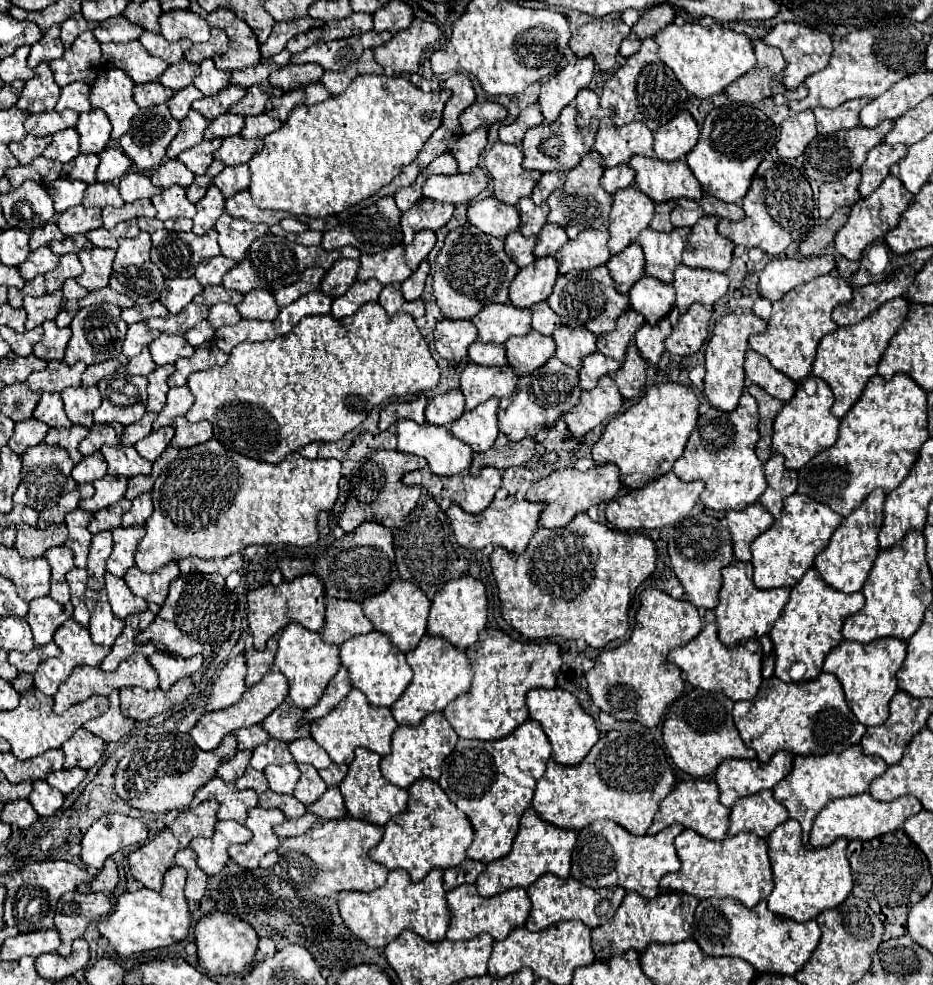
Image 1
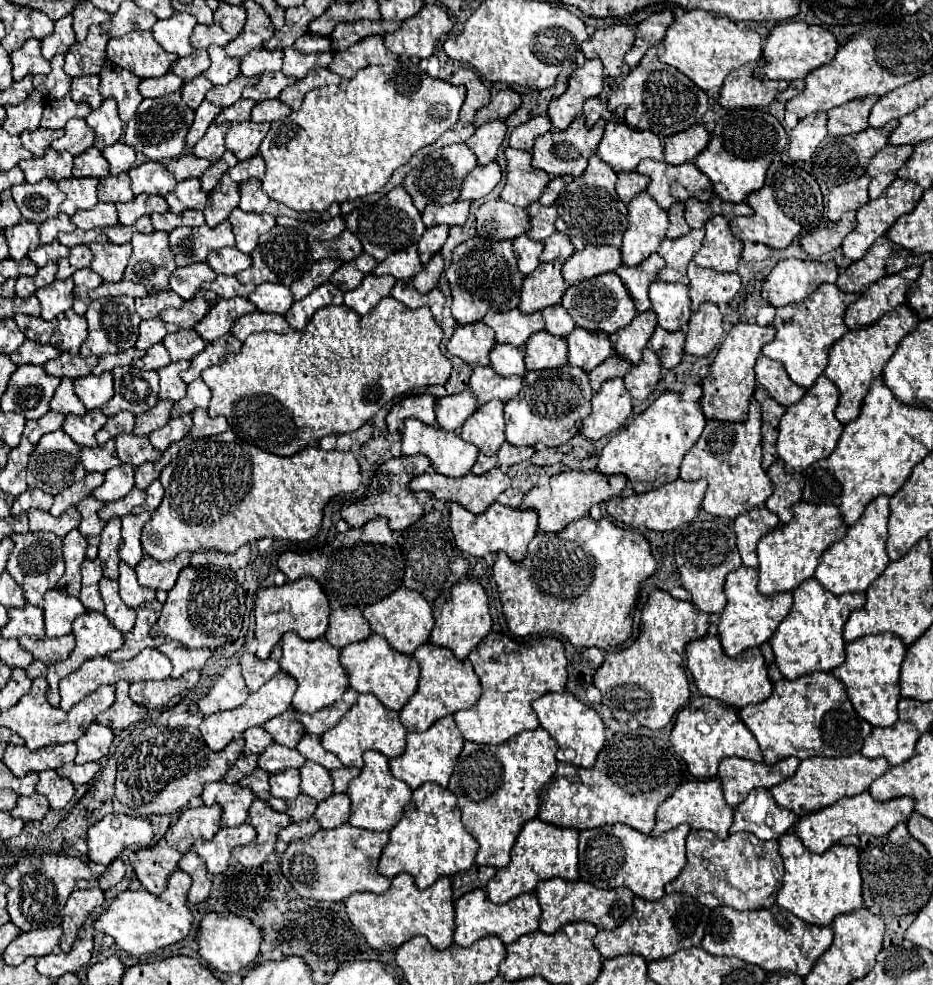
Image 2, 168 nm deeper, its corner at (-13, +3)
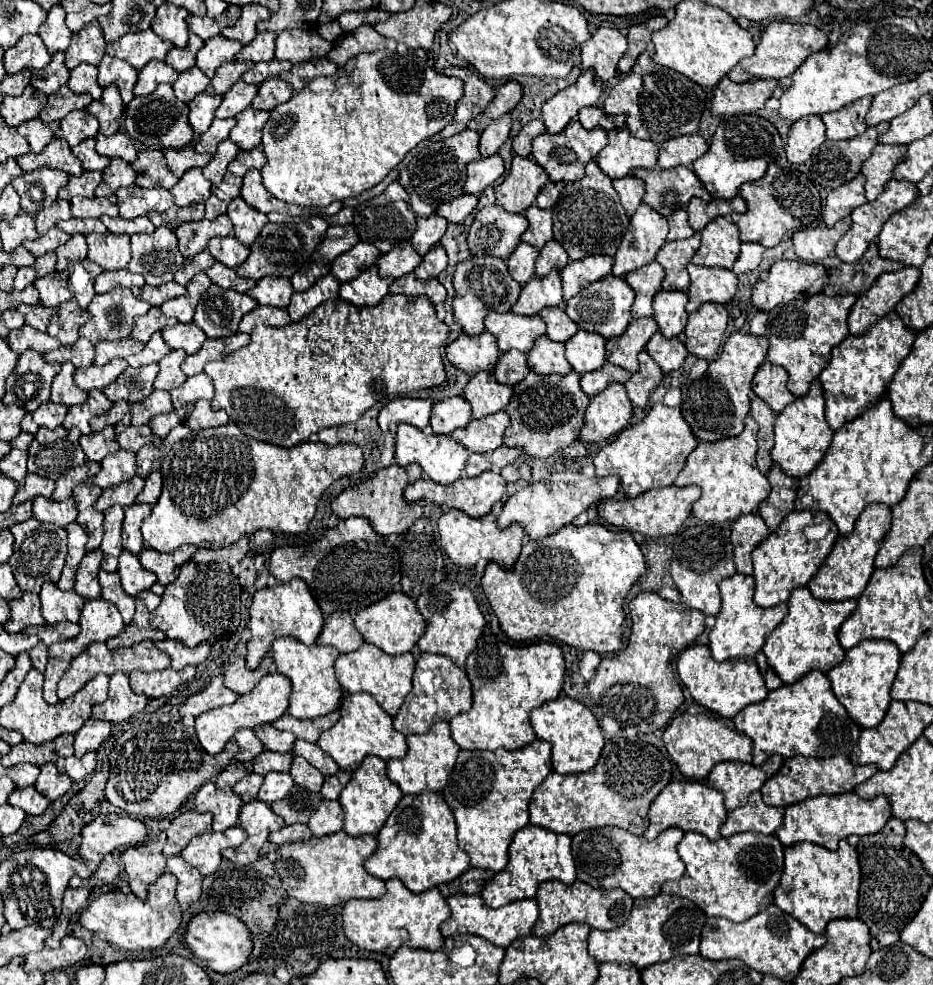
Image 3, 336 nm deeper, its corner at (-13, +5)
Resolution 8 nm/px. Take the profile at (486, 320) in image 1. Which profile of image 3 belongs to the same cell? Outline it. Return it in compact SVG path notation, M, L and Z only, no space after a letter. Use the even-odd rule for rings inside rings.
M491 312L485 318L485 330L497 338L501 352L513 348L521 352L529 352L535 338L545 334L545 322L541 320L541 316L519 316L515 312L505 312L505 314Z

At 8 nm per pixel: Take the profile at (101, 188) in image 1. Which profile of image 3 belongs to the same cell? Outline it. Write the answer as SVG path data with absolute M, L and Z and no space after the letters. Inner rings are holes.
M111 162L107 170L103 172L101 184L95 188L95 196L111 196L119 188L133 186L135 184L135 172L125 162Z

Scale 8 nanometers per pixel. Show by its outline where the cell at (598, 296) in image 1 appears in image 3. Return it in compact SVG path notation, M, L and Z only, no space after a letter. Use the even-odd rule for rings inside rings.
M609 274L609 278L601 278L597 282L593 282L591 286L587 286L585 290L581 290L577 296L573 296L567 302L567 314L569 318L583 330L589 332L597 332L603 338L613 338L613 336L621 336L631 320L631 306L635 302L635 294L631 290L631 286L619 278Z

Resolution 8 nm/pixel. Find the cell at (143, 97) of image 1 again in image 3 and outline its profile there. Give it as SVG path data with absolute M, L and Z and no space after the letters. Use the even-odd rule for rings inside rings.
M149 62L141 72L139 72L139 80L133 88L133 92L137 96L143 96L143 94L151 94L159 84L167 82L167 84L173 84L177 80L177 72L167 66L165 62Z

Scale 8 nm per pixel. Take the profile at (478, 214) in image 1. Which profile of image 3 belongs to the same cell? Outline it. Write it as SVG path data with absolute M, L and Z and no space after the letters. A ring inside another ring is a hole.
M499 204L485 206L477 210L471 224L469 250L471 254L491 254L507 260L527 226L529 222L523 214L511 214Z

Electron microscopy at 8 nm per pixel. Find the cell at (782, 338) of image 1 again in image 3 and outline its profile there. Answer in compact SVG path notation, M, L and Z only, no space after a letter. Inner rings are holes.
M813 294L809 298L791 300L781 308L769 312L767 322L767 338L769 338L769 352L767 360L771 364L779 364L789 372L787 388L795 396L803 396L809 390L809 384L819 378L823 368L829 364L829 354L833 346L843 342L849 336L847 328L847 314L855 304L855 294L845 296L825 296Z

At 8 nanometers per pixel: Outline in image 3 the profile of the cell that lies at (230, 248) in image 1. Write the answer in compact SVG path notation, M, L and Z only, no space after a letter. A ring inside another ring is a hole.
M237 196L229 204L227 216L231 218L231 222L235 226L235 238L245 246L251 246L253 240L257 238L259 230L269 222L263 212L257 212L251 206L247 206L241 196Z

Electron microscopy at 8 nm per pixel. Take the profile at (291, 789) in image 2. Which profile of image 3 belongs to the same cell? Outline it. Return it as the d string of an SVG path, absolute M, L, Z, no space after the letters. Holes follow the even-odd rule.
M269 772L265 776L265 782L263 782L257 798L263 800L265 804L271 804L275 800L285 798L293 786L295 786L295 782L289 772Z

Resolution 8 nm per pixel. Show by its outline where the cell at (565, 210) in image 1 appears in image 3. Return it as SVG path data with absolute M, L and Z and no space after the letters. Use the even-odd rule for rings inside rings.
M591 160L587 172L579 182L567 182L557 204L553 206L553 234L555 240L567 250L571 260L593 254L615 256L623 234L629 230L629 216L625 214L619 194L611 186L611 178Z

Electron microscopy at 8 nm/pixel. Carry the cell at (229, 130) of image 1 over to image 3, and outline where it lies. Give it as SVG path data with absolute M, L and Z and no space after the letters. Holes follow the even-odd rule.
M239 80L239 82L223 96L223 102L221 102L221 106L217 108L215 116L217 116L217 118L233 118L233 116L239 114L241 110L249 108L255 96L257 96L257 86L251 86L251 84L245 84L243 80Z

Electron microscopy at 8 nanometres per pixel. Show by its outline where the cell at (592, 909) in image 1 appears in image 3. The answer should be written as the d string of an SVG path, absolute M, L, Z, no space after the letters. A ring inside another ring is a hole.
M547 880L543 882L543 886L539 886L535 900L539 904L539 920L535 922L535 928L533 928L535 936L549 936L563 924L571 924L571 922L585 922L591 928L599 928L599 930L619 928L629 918L631 906L633 906L633 898L621 888L597 890L579 880L575 880L573 884Z

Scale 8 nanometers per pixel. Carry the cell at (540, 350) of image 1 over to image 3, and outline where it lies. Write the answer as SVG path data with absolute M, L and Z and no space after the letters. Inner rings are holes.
M539 336L535 340L533 350L527 354L529 368L539 374L567 374L571 372L571 364L565 358L563 344L549 340L547 336Z

